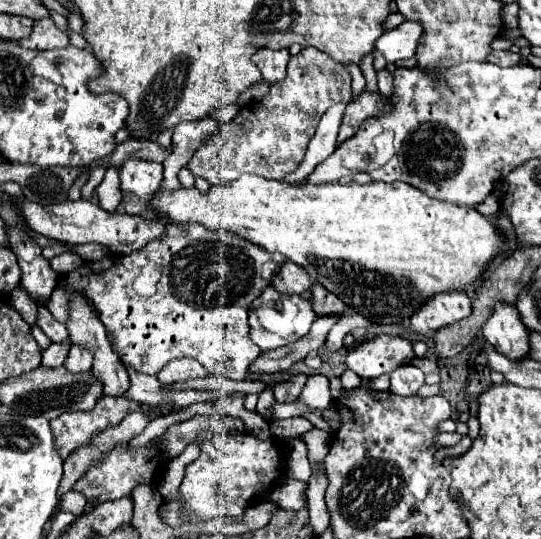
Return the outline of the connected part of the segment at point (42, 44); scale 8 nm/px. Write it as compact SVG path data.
M38 19L34 21L32 33L26 39L18 39L16 41L20 47L26 49L36 49L36 51L44 51L44 49L54 49L54 47L66 47L68 45L68 37L64 31L60 31L52 19Z

